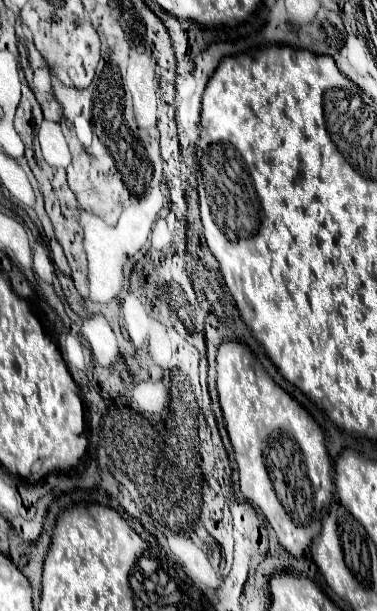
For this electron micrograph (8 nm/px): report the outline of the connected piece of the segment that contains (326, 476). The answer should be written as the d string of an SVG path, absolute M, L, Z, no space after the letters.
M225 341L219 345L217 351L217 391L219 401L227 425L227 433L231 439L231 445L235 449L235 459L239 465L239 477L241 477L241 493L249 503L261 509L261 513L267 517L269 525L277 533L279 543L283 549L287 549L293 557L303 557L309 551L309 545L313 537L319 533L319 521L313 521L309 527L295 525L289 515L285 513L283 505L279 503L273 483L267 473L267 465L263 459L263 443L269 439L273 431L285 431L291 439L305 449L305 465L309 471L311 485L315 489L315 509L327 509L333 501L335 485L333 485L333 469L331 469L331 457L325 447L325 437L321 427L315 423L315 419L299 405L299 417L297 417L297 401L283 391L263 369L263 365L255 359L255 355L239 341Z

